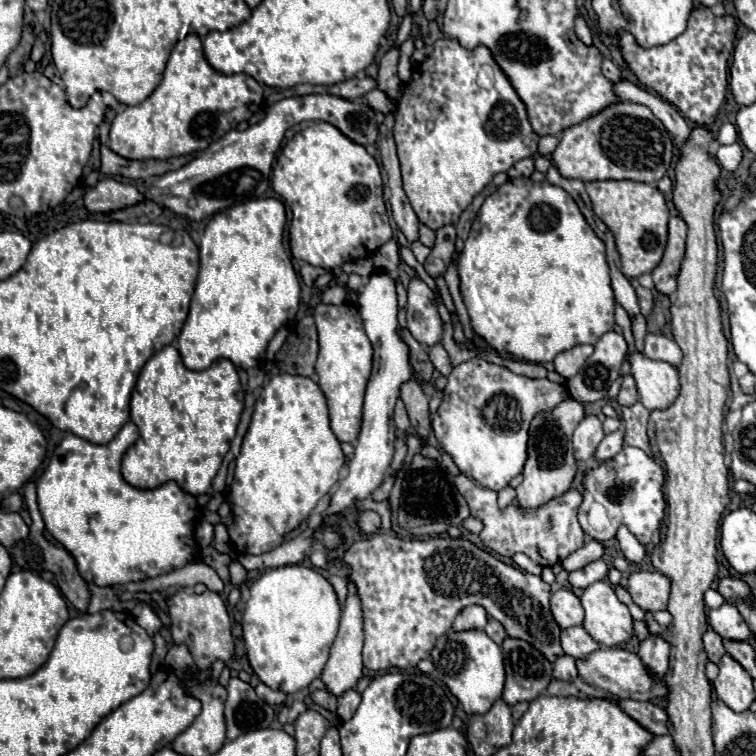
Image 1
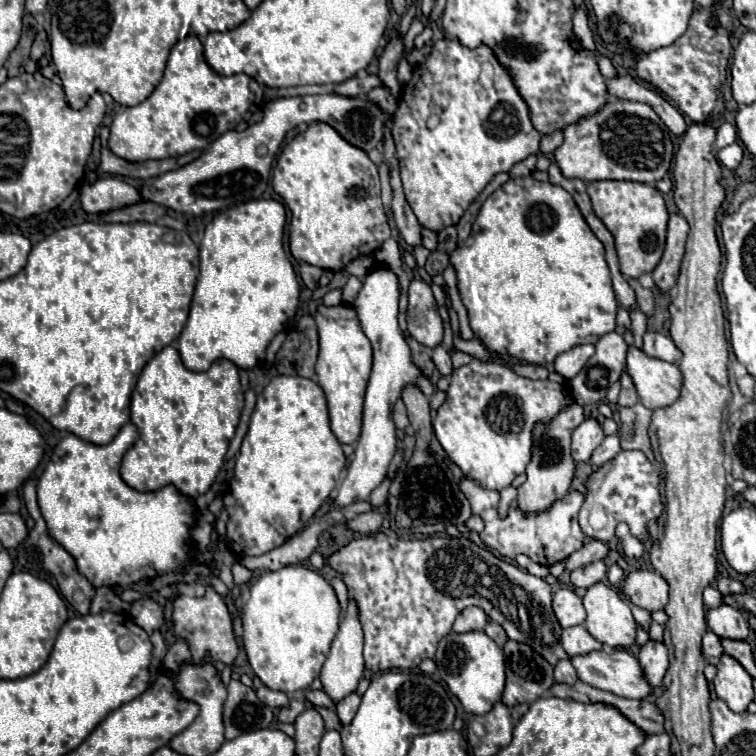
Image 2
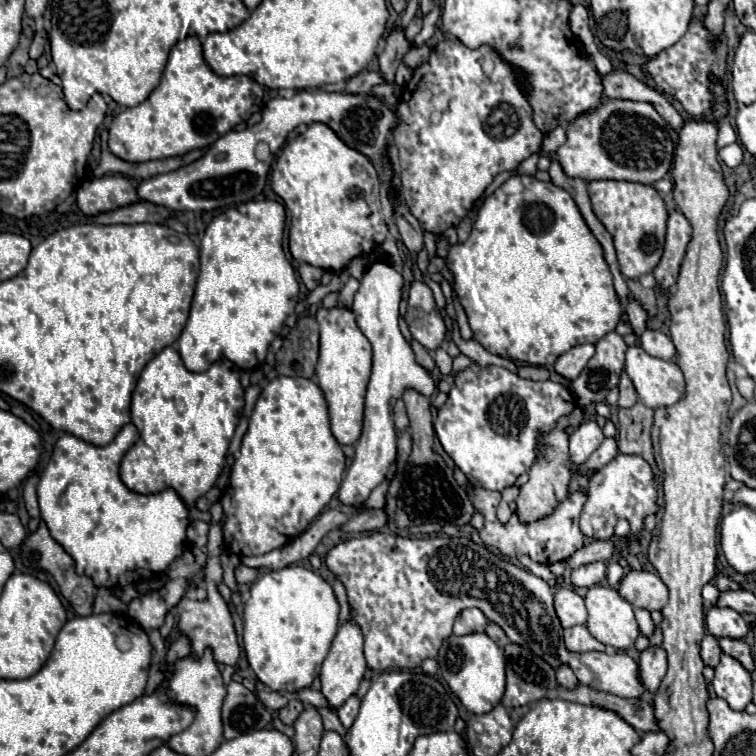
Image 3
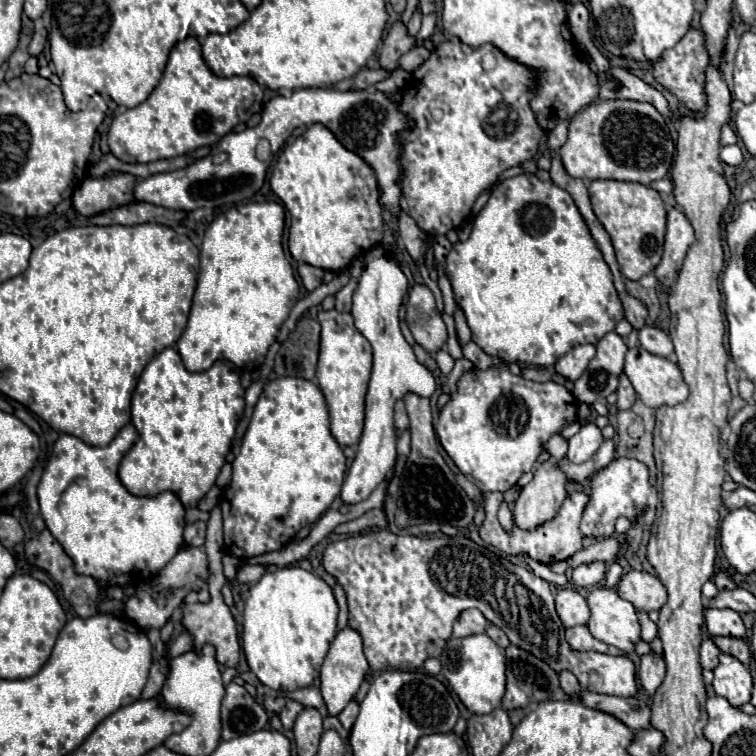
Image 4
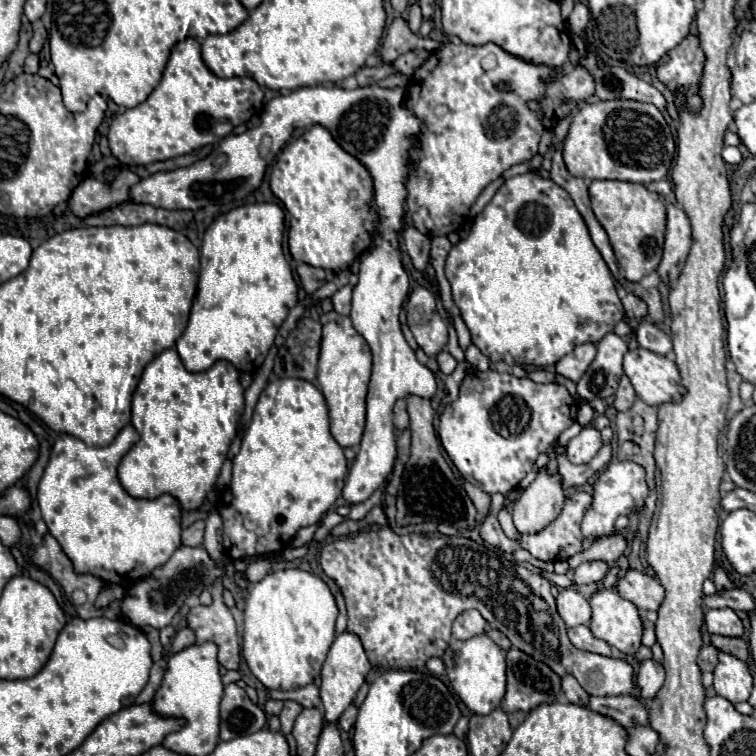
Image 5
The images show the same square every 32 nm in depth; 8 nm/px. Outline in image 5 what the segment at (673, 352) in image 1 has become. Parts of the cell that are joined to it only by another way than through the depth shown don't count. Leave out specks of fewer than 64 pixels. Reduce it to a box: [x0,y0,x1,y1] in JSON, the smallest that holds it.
[636,320,672,356]

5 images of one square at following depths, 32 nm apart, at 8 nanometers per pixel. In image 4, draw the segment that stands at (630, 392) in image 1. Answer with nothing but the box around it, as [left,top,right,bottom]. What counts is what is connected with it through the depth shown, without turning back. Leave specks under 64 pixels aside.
[616,374,636,410]

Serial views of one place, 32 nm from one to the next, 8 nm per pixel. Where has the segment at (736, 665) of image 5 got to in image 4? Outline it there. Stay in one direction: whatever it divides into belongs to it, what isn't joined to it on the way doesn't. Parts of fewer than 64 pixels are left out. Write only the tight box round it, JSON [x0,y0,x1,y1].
[714,654,752,708]

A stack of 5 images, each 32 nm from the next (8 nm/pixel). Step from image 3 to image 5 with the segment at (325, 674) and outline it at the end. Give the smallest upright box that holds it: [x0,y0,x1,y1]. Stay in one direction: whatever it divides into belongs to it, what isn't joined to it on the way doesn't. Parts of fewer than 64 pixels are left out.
[320,630,370,722]

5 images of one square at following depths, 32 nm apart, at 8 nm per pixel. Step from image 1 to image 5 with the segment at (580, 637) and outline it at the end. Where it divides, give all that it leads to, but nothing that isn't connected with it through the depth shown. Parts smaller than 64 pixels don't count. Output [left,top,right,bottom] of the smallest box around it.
[568,626,612,656]

